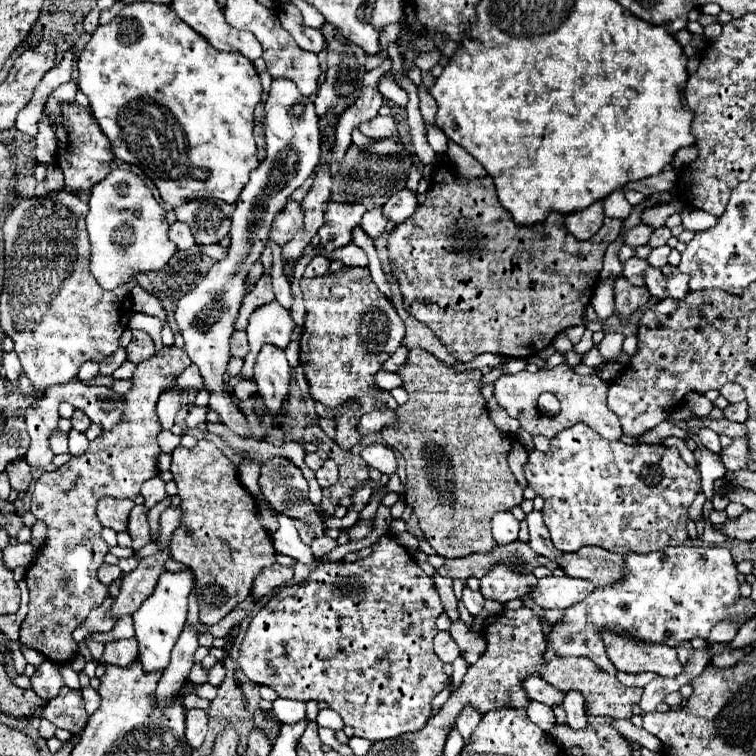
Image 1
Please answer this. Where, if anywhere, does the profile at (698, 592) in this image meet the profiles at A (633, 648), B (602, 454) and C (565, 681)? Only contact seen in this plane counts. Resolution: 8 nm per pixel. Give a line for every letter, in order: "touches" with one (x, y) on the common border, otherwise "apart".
A: touches (629, 636)
B: touches (656, 550)
C: touches (583, 658)

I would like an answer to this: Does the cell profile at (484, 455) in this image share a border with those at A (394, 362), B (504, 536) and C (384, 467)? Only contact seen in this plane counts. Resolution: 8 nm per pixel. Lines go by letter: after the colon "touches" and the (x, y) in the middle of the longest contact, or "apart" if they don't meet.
A: touches (404, 362)
B: touches (491, 527)
C: touches (389, 446)

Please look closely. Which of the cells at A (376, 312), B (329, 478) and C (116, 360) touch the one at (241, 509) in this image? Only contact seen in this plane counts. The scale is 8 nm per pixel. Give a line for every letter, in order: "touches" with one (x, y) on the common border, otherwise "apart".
A: apart
B: apart
C: apart

